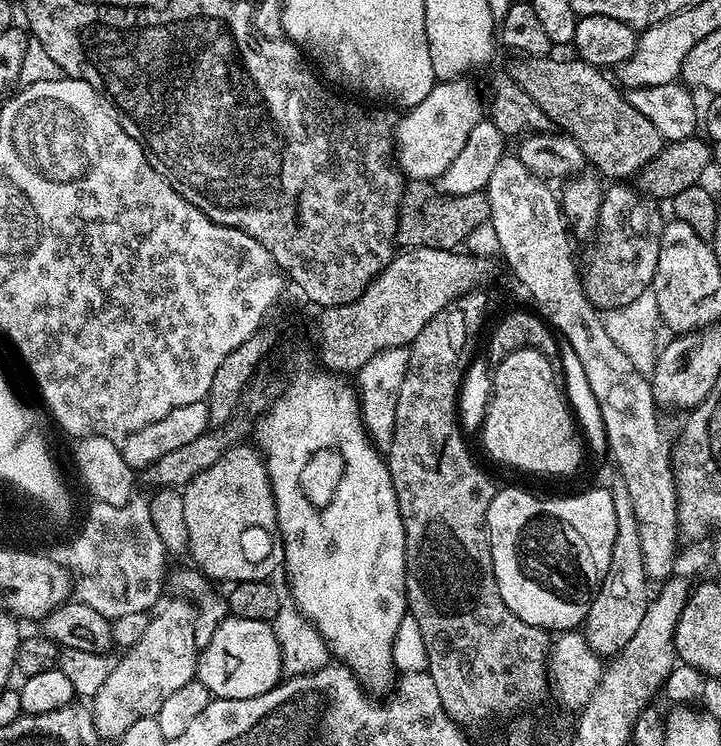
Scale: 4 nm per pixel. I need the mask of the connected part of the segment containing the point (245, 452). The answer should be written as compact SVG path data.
M241 442L232 445L224 451L222 458L218 458L218 462L214 462L214 466L202 470L202 474L198 474L182 489L186 506L187 555L192 556L191 563L199 569L201 575L212 582L228 580L241 584L251 580L268 580L276 571L281 571L284 562L284 543L280 540L268 468L259 447L249 444Z

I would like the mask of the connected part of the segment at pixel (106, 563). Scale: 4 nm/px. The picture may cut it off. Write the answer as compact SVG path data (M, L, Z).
M136 496L124 506L111 506L97 501L93 501L91 505L79 534L70 542L59 543L52 548L54 550L51 549L52 560L74 575L75 597L108 620L114 621L123 615L149 613L159 600L162 588L164 592L166 586L164 564L168 553L151 521L148 500Z

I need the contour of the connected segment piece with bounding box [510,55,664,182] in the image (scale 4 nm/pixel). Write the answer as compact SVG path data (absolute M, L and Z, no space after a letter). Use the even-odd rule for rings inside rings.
M521 55L510 69L512 80L538 102L561 133L568 133L580 144L585 161L593 164L601 177L609 176L609 181L624 182L629 179L627 176L637 175L664 147L658 130L631 106L627 95L611 79L608 81L601 69L579 58L552 59L551 55Z

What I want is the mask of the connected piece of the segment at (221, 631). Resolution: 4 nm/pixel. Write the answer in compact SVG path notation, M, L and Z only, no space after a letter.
M229 614L214 631L210 642L199 649L195 679L199 680L206 690L217 700L230 698L258 698L258 694L266 694L275 684L281 683L284 676L282 666L282 650L278 646L278 638L274 634L271 623L254 618L238 618Z

